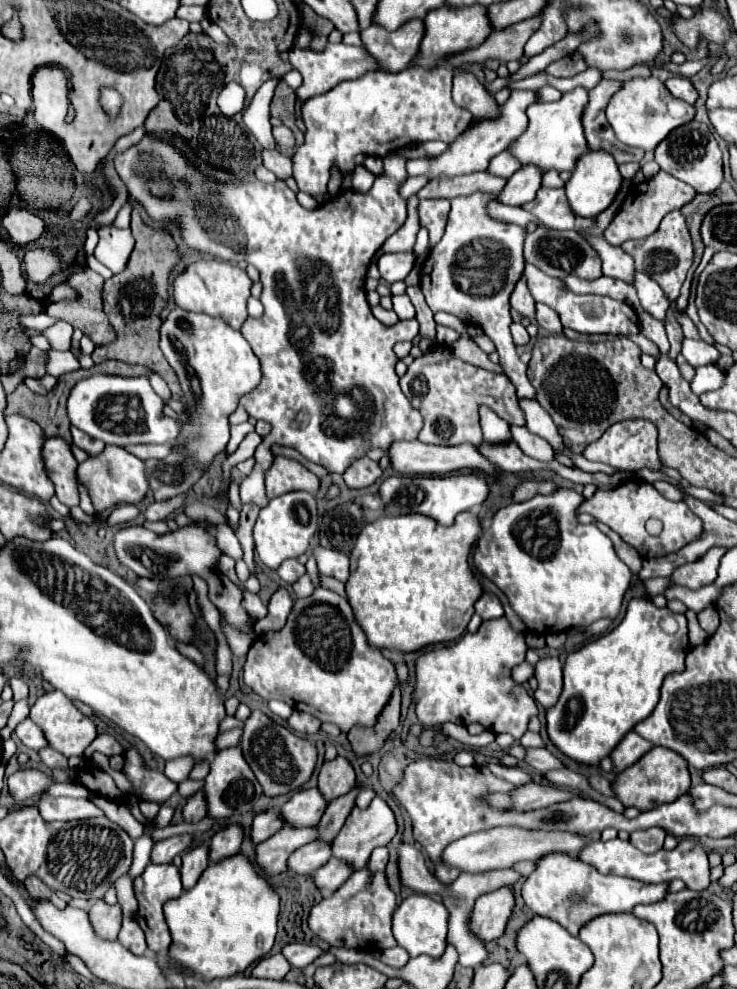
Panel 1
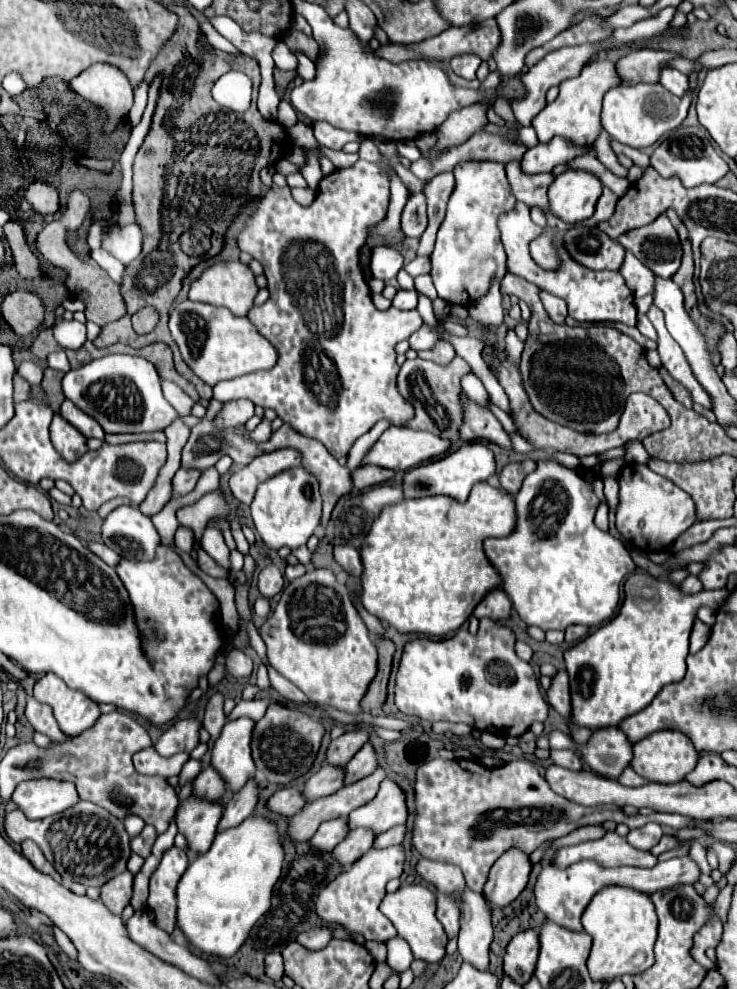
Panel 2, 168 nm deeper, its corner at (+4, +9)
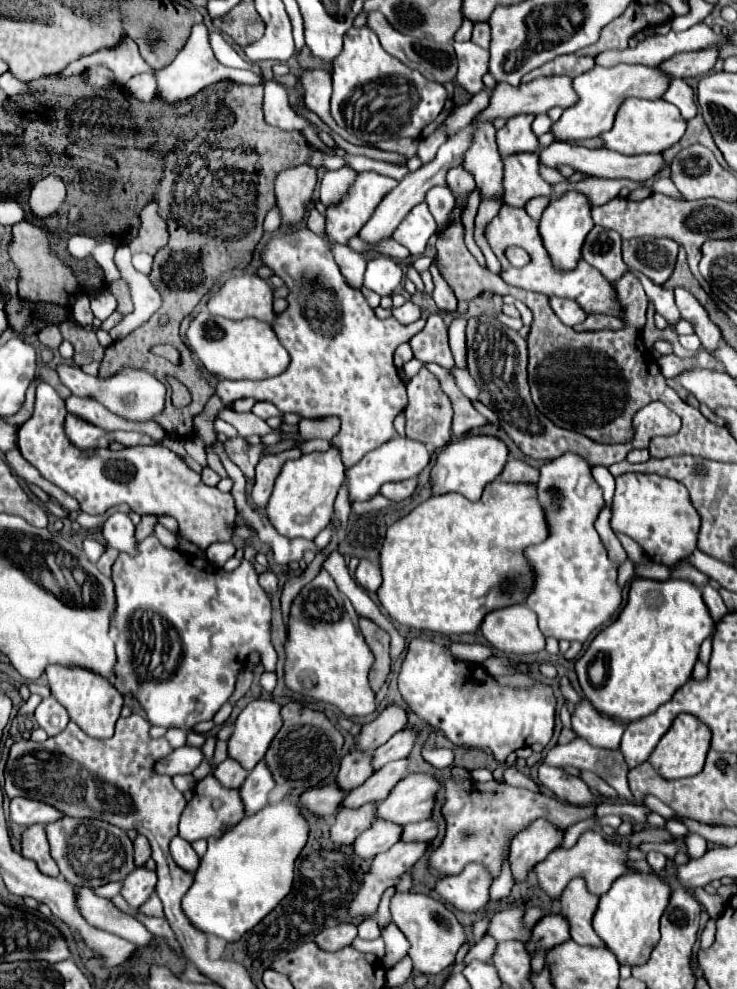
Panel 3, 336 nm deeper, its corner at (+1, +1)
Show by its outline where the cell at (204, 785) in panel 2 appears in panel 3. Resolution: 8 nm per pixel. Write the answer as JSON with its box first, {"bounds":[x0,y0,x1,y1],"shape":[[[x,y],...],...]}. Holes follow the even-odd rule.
{"bounds":[213,757,247,787],"shape":[[[227,757],[225,761],[221,761],[217,767],[215,767],[215,771],[213,771],[213,775],[225,785],[225,787],[241,787],[243,785],[243,781],[245,781],[245,777],[247,777],[247,771],[237,763],[237,761],[233,761],[231,757]]]}

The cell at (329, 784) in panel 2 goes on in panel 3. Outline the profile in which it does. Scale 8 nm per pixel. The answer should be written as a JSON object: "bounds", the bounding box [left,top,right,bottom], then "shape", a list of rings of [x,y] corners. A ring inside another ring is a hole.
{"bounds":[337,749,375,791],"shape":[[[353,749],[351,753],[347,753],[341,759],[341,769],[337,773],[337,785],[345,791],[359,787],[375,771],[371,761],[373,761],[373,753],[363,753],[359,749]]]}

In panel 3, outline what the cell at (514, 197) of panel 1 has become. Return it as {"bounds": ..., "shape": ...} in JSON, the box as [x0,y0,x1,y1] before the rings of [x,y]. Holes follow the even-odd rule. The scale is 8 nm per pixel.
{"bounds":[541,141,667,181],"shape":[[[555,141],[551,143],[547,149],[543,149],[541,153],[541,161],[549,167],[557,167],[561,163],[565,165],[571,165],[575,167],[577,171],[583,171],[583,173],[589,173],[593,177],[605,177],[605,179],[631,179],[631,181],[649,181],[653,179],[655,175],[659,175],[667,163],[663,159],[661,153],[649,153],[649,155],[633,155],[633,157],[627,157],[627,155],[621,155],[621,153],[615,153],[615,151],[607,151],[607,149],[587,149],[587,147],[573,147],[573,145],[567,145],[563,141]]]}

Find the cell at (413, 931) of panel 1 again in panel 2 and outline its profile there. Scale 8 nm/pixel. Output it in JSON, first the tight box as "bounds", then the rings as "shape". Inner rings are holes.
{"bounds":[380,885,446,963],"shape":[[[402,885],[398,891],[388,893],[380,905],[380,911],[394,923],[398,935],[408,941],[414,959],[422,959],[428,963],[438,963],[444,957],[446,949],[446,933],[436,919],[436,893],[422,885]]]}

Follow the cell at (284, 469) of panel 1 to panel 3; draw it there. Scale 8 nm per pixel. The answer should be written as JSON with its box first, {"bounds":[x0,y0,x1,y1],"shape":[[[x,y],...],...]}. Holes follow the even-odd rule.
{"bounds":[251,449,301,509],"shape":[[[289,449],[277,455],[263,455],[261,461],[255,467],[255,485],[251,491],[251,501],[253,505],[257,505],[259,509],[267,507],[267,499],[271,497],[275,479],[283,467],[285,461],[289,459],[299,459],[301,457],[301,449]]]}

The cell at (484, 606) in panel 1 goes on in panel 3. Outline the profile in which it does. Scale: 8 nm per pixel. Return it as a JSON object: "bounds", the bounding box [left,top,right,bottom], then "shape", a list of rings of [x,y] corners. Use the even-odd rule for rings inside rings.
{"bounds":[481,605,545,655],"shape":[[[511,605],[491,611],[481,623],[483,637],[505,655],[533,655],[545,649],[537,615],[527,605]]]}

